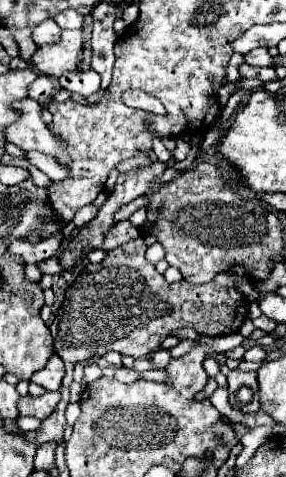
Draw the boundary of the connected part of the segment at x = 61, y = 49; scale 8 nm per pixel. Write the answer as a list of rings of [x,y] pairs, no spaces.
[[[64,29],[60,43],[42,45],[32,55],[34,67],[44,75],[60,77],[66,71],[76,71],[80,65],[80,53],[84,49],[84,37],[80,29]]]

